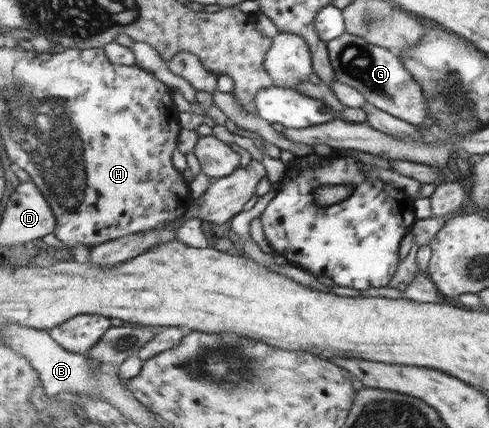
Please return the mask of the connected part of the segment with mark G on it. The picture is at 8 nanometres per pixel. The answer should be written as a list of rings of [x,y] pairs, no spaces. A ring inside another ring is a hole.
[[[348,31],[327,42],[327,52],[333,65],[334,79],[356,89],[366,99],[366,103],[409,125],[419,125],[425,119],[426,99],[422,95],[422,88],[401,64],[401,53],[397,55],[387,48],[367,44],[355,32]]]

